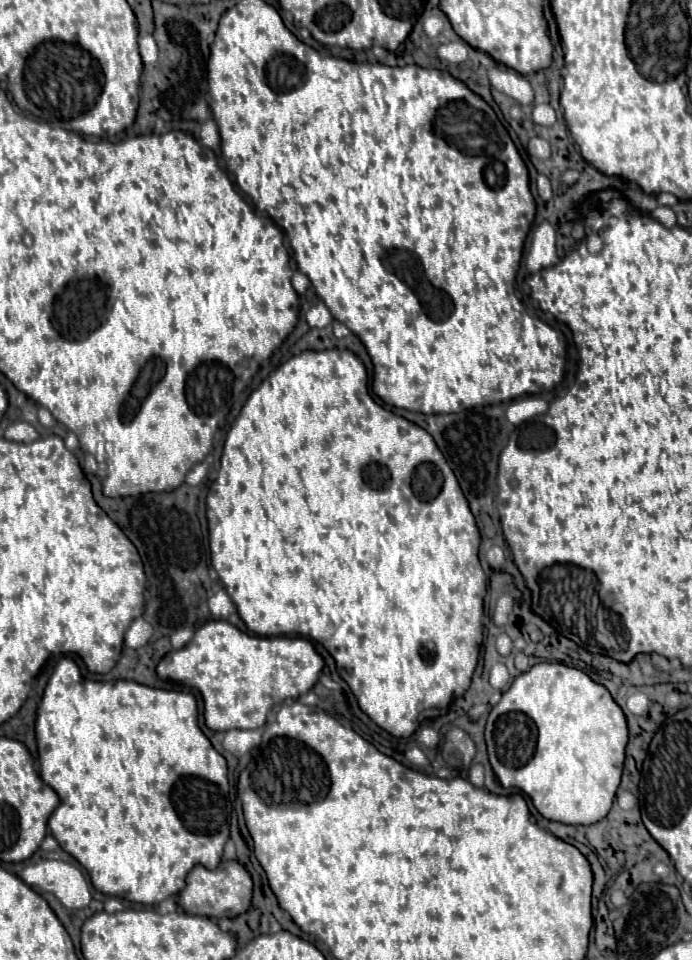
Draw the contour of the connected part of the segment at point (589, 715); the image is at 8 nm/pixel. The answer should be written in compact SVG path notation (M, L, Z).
M537 663L521 673L491 709L485 739L489 763L501 785L525 791L545 819L591 825L609 813L623 773L625 745L629 739L627 719L607 687L595 683L581 669L563 663Z

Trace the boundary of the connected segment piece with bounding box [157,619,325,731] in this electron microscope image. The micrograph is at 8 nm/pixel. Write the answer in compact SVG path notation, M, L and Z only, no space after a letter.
M211 619L191 639L191 643L179 651L167 653L157 665L161 679L179 681L201 693L205 701L205 723L213 731L229 729L259 729L267 721L267 713L285 699L297 699L311 691L323 671L323 657L315 651L315 645L305 637L257 637L239 631L235 625Z

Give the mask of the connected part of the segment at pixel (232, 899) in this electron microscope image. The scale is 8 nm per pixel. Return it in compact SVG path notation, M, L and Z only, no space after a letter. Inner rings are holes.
M221 861L217 869L205 869L195 865L187 875L187 887L179 893L179 905L185 913L203 915L203 917L237 917L245 913L251 905L253 881L247 869L239 861Z

